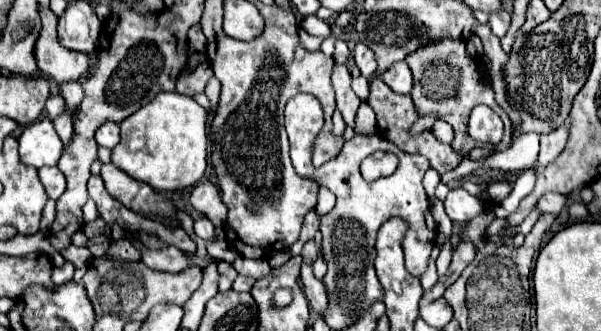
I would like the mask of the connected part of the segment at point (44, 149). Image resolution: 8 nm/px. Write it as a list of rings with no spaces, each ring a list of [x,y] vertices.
[[[48,118],[24,126],[18,136],[18,144],[20,162],[32,168],[56,166],[62,156],[62,142],[54,130],[54,124]]]

